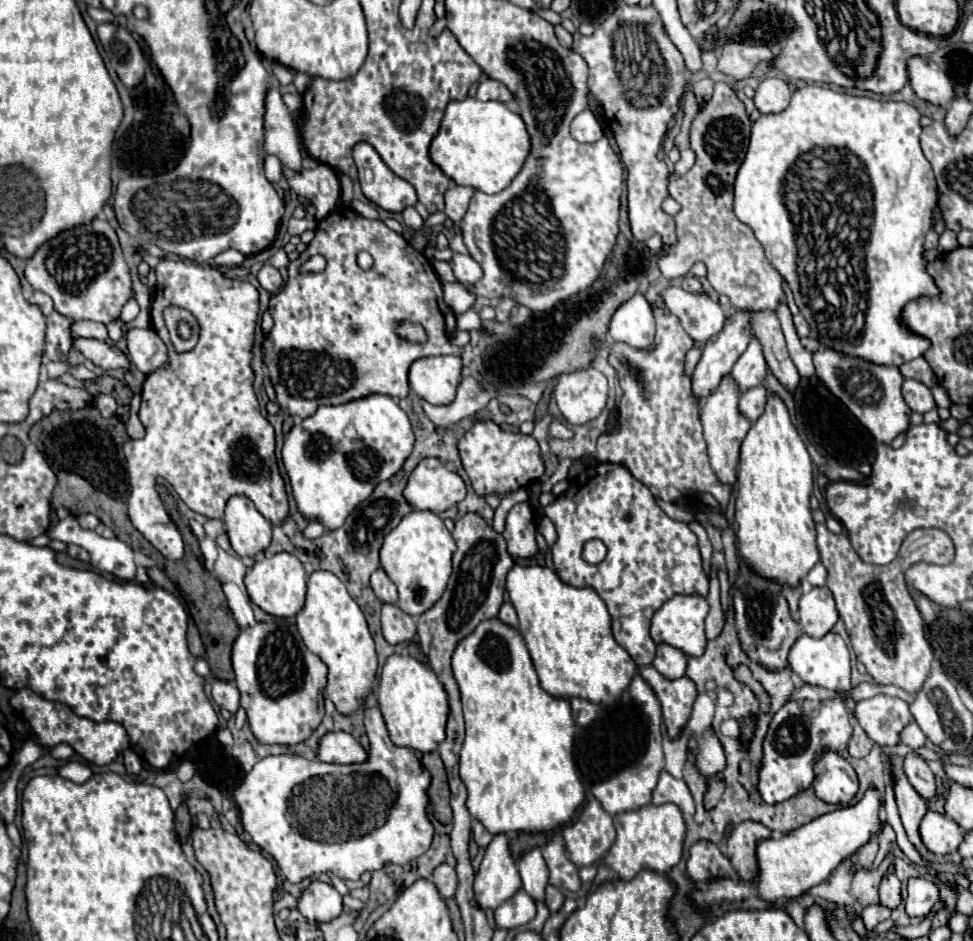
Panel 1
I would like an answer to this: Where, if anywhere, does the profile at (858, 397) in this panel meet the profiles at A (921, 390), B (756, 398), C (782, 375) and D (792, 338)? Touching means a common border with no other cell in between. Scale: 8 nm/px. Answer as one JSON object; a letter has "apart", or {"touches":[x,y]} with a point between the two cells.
{"A":{"touches":[904,398]},"B":"apart","C":"apart","D":{"touches":[814,365]}}

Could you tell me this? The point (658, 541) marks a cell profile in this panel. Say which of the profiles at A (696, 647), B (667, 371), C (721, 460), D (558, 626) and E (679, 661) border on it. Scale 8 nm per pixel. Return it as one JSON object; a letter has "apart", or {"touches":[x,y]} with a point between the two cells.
{"A":{"touches":[664,603]},"B":{"touches":[631,474]},"C":"apart","D":{"touches":[607,610]},"E":{"touches":[654,654]}}

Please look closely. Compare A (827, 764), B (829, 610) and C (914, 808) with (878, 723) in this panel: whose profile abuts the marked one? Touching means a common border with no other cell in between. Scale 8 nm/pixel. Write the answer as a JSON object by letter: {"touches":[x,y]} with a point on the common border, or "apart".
{"A":"apart","B":"apart","C":"apart"}

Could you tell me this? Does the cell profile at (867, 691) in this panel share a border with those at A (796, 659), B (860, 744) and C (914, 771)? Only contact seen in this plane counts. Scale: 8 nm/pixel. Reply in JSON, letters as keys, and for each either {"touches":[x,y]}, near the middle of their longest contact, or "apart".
{"A":{"touches":[851,695]},"B":"apart","C":"apart"}

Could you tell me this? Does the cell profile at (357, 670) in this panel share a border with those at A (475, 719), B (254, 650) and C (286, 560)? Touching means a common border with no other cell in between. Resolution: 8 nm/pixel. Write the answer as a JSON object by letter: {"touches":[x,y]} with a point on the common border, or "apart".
{"A":"apart","B":{"touches":[319,658]},"C":{"touches":[305,595]}}

